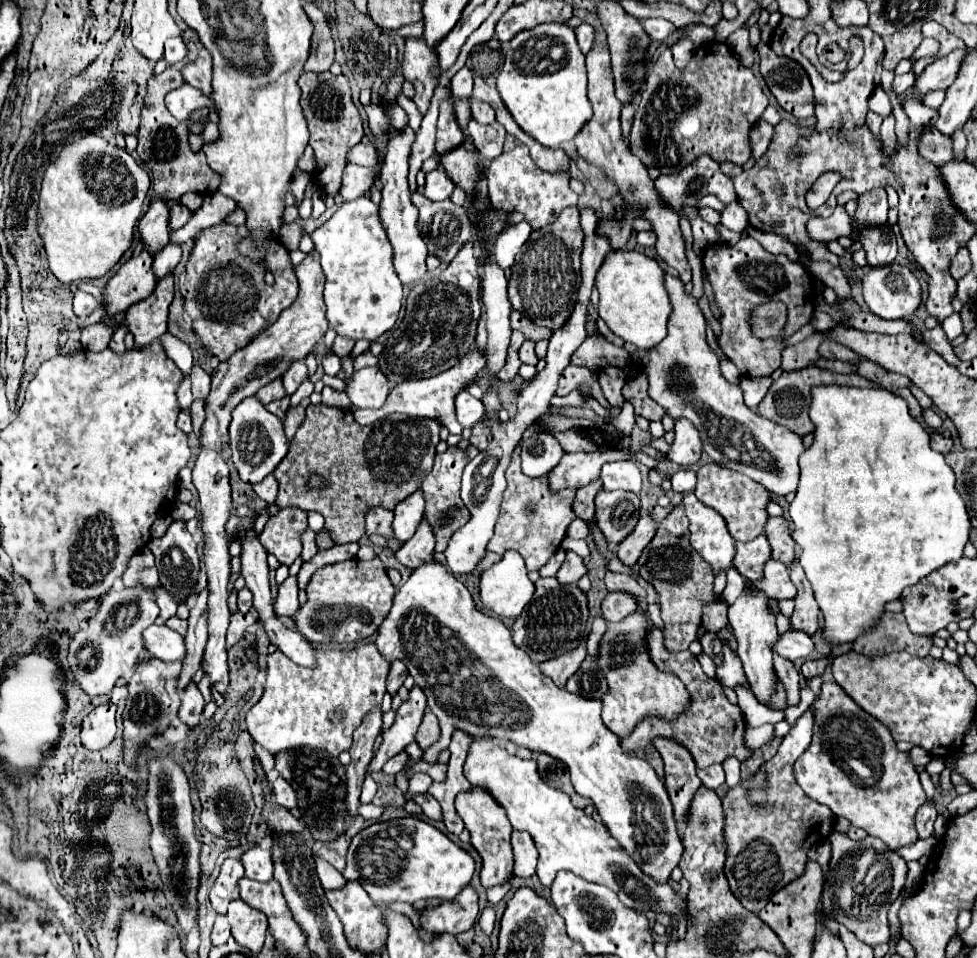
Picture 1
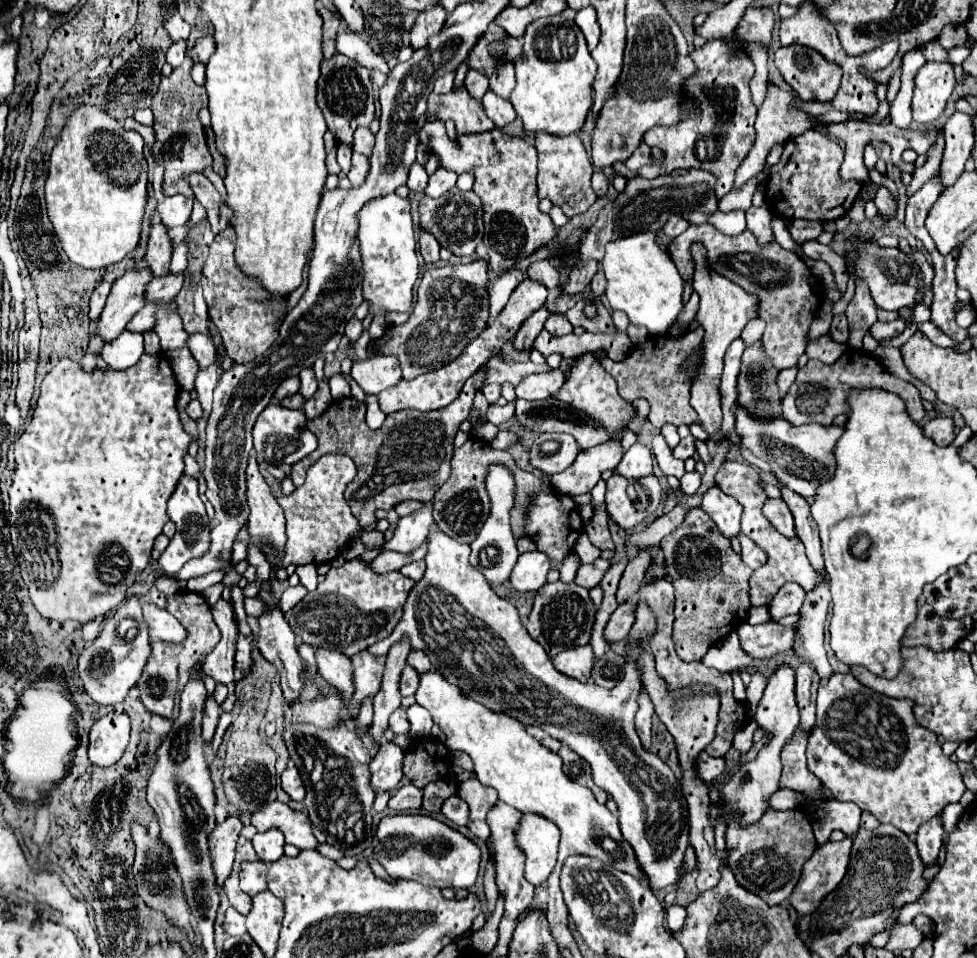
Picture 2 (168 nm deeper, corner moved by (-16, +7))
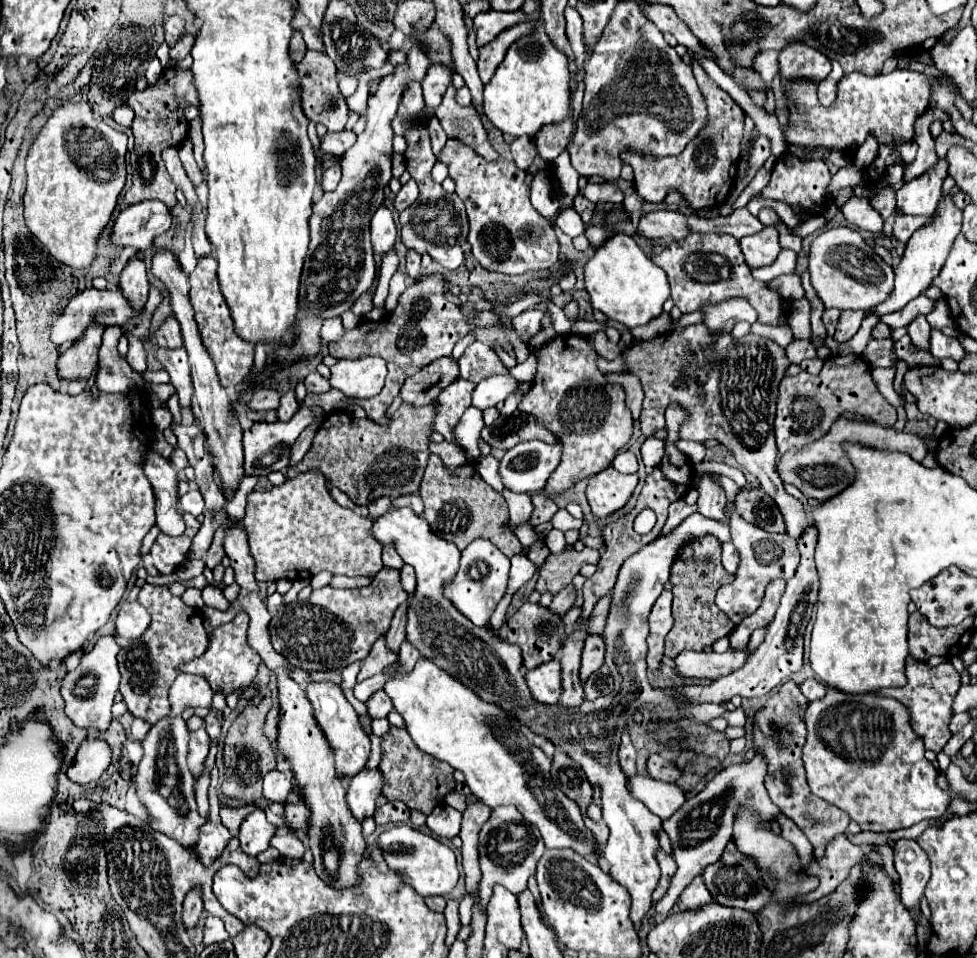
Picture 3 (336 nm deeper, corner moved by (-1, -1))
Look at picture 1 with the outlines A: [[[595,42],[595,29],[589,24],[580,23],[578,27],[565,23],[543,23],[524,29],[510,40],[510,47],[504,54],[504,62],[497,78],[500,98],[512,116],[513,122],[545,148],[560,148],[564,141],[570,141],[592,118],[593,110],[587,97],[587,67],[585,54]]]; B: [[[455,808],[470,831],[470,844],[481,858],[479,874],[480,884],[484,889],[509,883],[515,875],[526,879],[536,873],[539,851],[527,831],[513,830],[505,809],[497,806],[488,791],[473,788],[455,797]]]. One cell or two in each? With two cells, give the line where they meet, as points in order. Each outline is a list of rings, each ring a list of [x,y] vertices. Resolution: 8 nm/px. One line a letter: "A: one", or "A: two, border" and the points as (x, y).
A: two, border (575, 28), (573, 33), (576, 46), (584, 54)
B: two, border (513, 830), (510, 833), (510, 845), (514, 860), (513, 875)

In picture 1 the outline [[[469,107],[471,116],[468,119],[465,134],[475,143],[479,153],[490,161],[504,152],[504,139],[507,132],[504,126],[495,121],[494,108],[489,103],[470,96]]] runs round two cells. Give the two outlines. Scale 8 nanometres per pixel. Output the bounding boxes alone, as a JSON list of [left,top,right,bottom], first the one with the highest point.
[[469,96,494,124],[465,117,507,161]]

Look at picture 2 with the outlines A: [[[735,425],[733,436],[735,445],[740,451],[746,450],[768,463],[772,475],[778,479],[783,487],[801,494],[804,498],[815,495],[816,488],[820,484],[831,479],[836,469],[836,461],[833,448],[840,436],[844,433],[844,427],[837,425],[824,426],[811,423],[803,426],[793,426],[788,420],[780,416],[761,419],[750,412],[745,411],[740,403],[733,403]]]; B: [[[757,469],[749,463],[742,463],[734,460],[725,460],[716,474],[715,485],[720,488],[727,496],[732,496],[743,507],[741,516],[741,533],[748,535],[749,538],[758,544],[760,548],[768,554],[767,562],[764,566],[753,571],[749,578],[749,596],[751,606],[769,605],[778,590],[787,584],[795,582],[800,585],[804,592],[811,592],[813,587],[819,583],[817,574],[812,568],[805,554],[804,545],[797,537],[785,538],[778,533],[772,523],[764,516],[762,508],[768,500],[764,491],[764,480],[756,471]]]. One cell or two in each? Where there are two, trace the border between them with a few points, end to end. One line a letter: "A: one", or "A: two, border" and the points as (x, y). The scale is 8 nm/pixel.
A: one
B: one

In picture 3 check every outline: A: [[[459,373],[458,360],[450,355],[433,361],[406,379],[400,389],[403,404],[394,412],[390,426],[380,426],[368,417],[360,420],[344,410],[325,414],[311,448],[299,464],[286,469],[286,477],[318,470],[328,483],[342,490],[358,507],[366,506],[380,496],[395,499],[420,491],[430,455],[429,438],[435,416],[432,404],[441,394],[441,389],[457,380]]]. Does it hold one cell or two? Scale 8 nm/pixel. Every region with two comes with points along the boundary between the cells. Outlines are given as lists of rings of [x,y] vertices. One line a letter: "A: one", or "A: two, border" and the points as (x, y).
A: two, border (403, 403), (411, 403), (414, 406), (431, 405)

